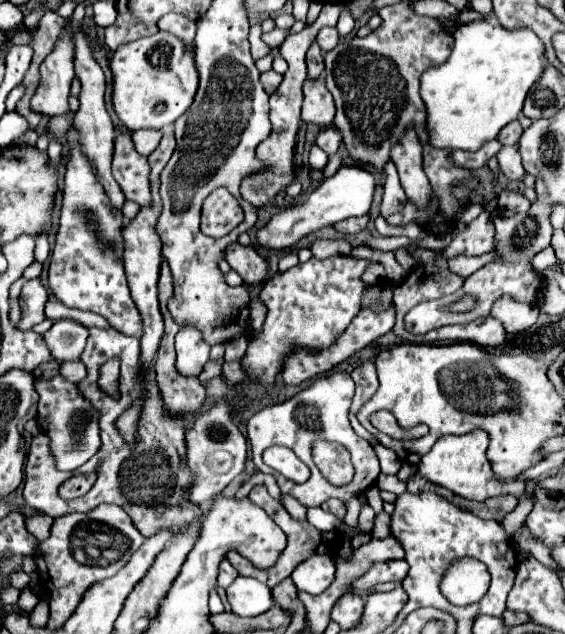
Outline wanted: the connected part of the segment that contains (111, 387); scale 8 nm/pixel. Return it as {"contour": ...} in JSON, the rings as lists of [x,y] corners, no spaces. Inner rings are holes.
{"contour":[[[111,358],[103,368],[101,368],[101,376],[99,376],[99,386],[111,394],[117,396],[117,380],[119,380],[119,360]]]}

